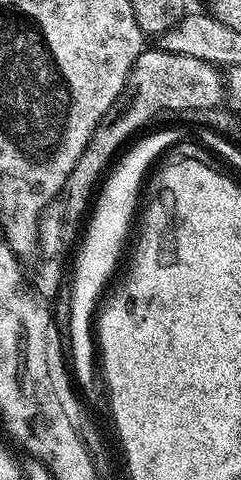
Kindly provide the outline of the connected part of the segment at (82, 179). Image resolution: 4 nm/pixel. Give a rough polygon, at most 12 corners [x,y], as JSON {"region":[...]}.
{"region":[[143,49],[66,178],[67,223],[145,122],[222,106],[213,62]]}

